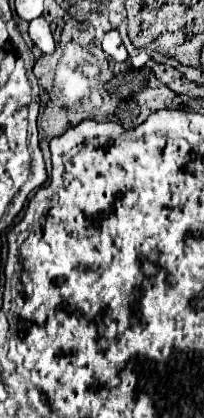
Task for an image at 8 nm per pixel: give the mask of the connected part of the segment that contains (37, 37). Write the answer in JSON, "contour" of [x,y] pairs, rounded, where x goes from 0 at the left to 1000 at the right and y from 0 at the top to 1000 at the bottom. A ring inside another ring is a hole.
{"contour":[[[186,43],[167,53],[147,53],[147,72],[137,72],[157,100],[216,124],[216,129],[255,129],[265,115],[275,115],[275,100],[255,91],[255,77],[245,77],[245,62],[216,43]]]}

